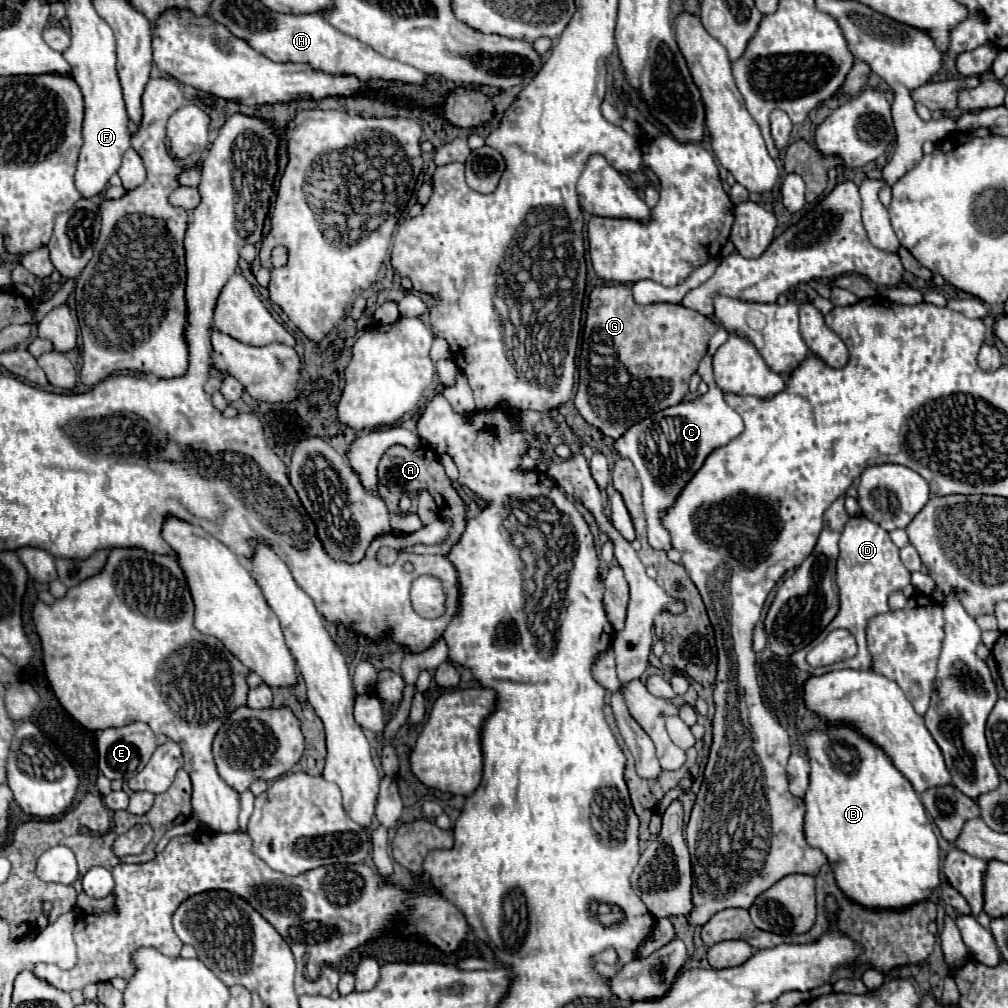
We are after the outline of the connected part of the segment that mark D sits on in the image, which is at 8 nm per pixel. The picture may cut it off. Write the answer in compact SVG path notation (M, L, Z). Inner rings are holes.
M854 516L844 526L844 532L842 532L842 538L840 538L840 556L838 556L838 564L836 564L836 584L840 588L840 612L836 614L836 618L826 626L816 640L790 656L792 664L796 664L800 670L812 672L810 664L806 662L806 654L836 628L844 628L844 630L852 632L852 636L858 642L858 654L850 660L838 662L831 666L870 670L872 668L872 656L870 656L868 644L866 644L868 620L872 620L878 614L890 612L888 596L892 592L900 592L904 586L910 584L910 572L900 562L898 548L888 538L888 532L882 530L880 526L876 526L872 520L868 520L864 516Z

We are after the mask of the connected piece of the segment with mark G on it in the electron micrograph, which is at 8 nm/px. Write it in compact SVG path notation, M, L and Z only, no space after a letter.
M610 284L594 286L588 296L588 314L582 330L578 372L580 384L576 394L576 408L580 416L604 436L618 440L626 430L640 420L682 402L688 394L688 380L696 372L702 354L708 348L710 330L716 332L718 326L710 320L682 304L648 304L642 306L634 300L630 284Z

